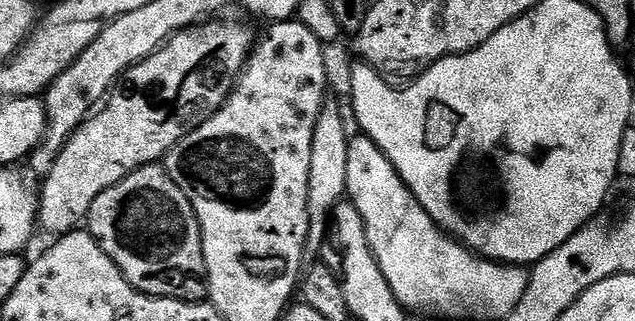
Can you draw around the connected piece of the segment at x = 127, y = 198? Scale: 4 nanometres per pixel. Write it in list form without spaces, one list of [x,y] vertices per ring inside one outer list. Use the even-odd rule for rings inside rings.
[[[164,165],[144,166],[91,204],[87,229],[136,290],[153,298],[199,302],[209,293],[199,220]]]

